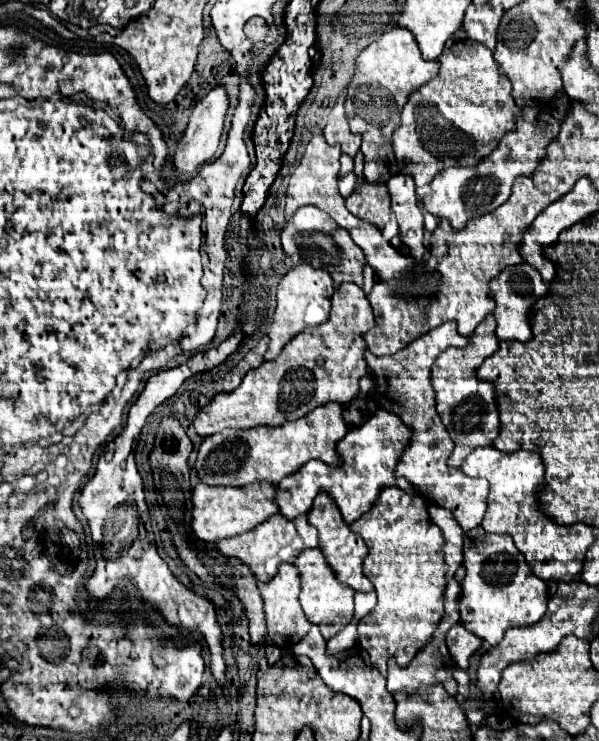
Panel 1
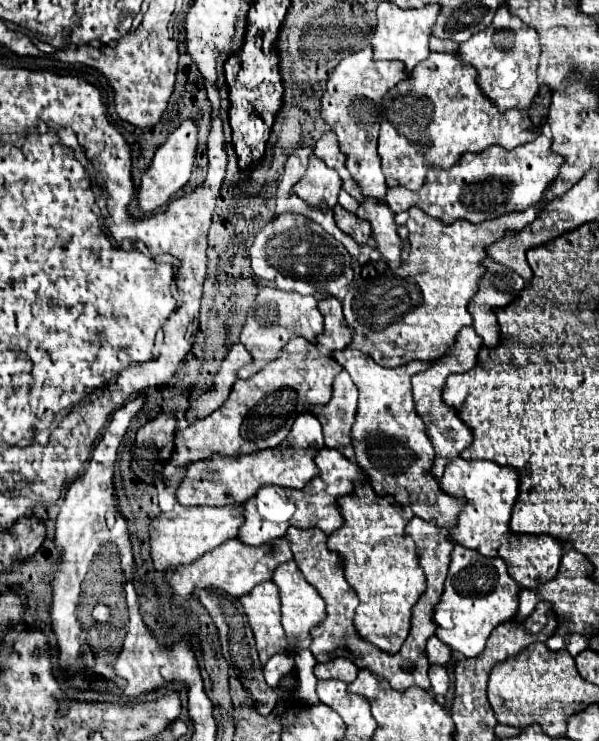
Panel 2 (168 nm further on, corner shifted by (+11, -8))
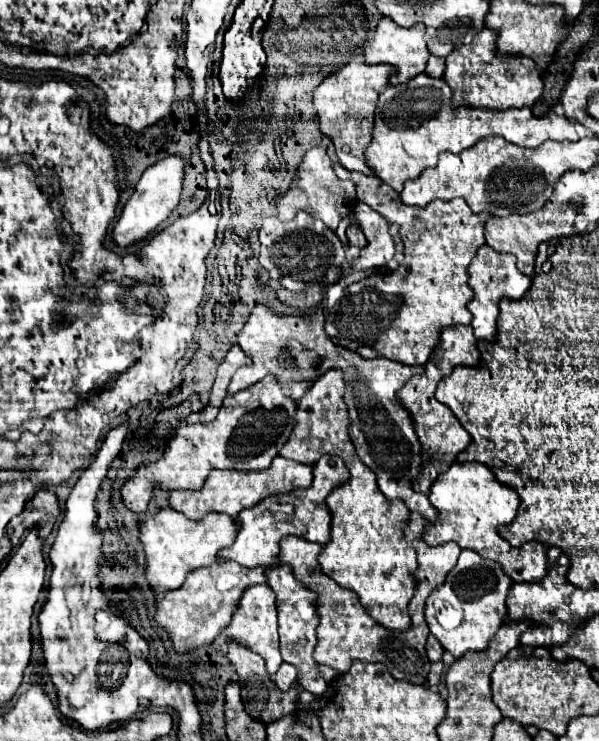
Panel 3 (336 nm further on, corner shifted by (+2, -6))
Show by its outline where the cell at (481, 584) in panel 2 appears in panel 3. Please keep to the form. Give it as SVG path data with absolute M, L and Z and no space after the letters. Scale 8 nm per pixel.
M463 550L459 562L449 572L447 582L437 588L425 604L425 618L431 634L441 646L455 658L461 658L467 650L485 650L499 626L507 616L507 594L513 580L503 572L497 562L485 560L473 550Z

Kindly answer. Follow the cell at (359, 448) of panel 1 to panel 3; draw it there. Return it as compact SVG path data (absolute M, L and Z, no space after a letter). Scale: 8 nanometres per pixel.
M325 454L315 464L313 474L315 478L309 488L293 490L287 494L277 494L277 496L267 496L265 500L261 500L261 504L255 504L253 508L247 508L245 512L241 512L241 516L237 516L237 522L241 524L239 536L231 548L225 548L219 552L219 558L235 560L247 568L271 564L279 556L279 542L289 534L325 544L331 538L331 512L325 504L325 498L337 486L349 480L349 470L339 456Z

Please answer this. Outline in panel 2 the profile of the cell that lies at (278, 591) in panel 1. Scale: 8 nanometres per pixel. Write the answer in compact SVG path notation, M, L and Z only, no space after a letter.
M262 582L240 598L248 624L254 632L260 662L268 662L270 656L284 652L288 642L280 624L280 594L272 582Z

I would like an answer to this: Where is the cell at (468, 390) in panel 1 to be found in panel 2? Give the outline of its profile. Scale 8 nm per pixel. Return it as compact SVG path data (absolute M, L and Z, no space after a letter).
M444 356L440 360L436 360L426 372L418 372L414 378L412 378L412 394L414 394L414 402L416 402L416 412L420 412L420 418L424 420L424 426L426 426L426 432L430 436L430 442L434 446L434 466L432 466L432 476L434 478L440 478L442 472L444 472L444 466L456 458L466 446L472 444L472 430L456 416L456 412L452 408L448 408L440 394L442 394L442 386L444 386L444 380L448 374L452 372L462 372L462 366L458 364L456 358L452 356Z

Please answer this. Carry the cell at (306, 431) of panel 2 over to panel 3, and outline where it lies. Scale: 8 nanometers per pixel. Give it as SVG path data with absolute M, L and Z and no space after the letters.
M277 456L265 470L213 470L199 490L175 490L169 496L171 508L183 512L191 520L201 520L207 512L227 512L237 518L241 510L259 504L265 496L277 492L291 492L295 488L309 488L313 482L313 464L301 464Z

